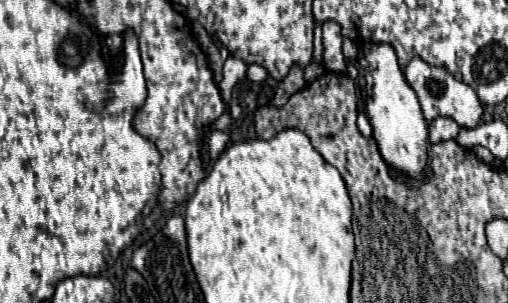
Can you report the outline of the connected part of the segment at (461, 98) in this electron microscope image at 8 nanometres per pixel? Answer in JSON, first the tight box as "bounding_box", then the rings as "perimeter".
{"bounding_box":[405,57,483,129],"perimeter":[[[415,57],[405,67],[405,79],[411,85],[411,89],[417,93],[421,109],[423,109],[423,115],[425,115],[427,121],[431,121],[431,119],[441,115],[441,117],[455,119],[461,127],[467,127],[467,129],[475,129],[477,125],[481,125],[481,121],[483,121],[483,105],[481,105],[477,93],[469,85],[457,81],[443,67],[433,67],[433,65],[425,63],[423,59]]]}

